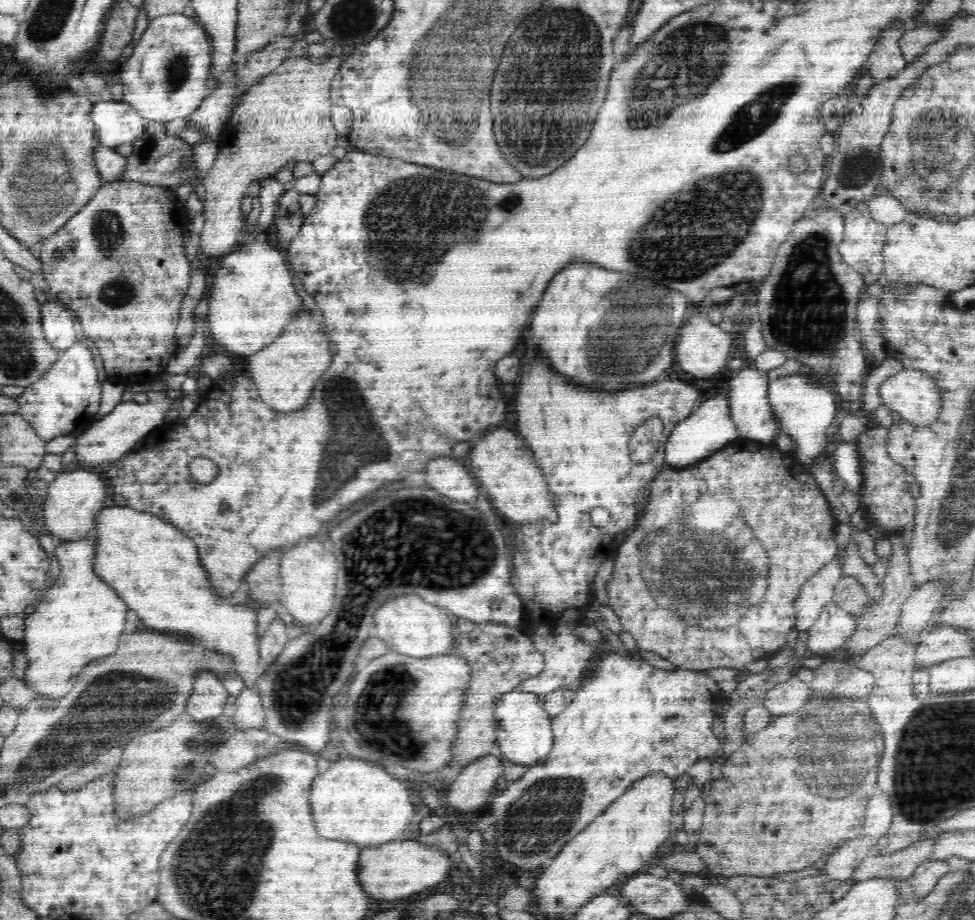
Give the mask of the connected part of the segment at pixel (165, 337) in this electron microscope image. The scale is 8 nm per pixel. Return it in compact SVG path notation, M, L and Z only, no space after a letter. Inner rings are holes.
M105 182L103 188L100 188L96 194L86 202L76 214L73 214L68 222L59 228L54 234L46 237L41 242L40 262L43 268L43 278L50 287L52 296L55 296L75 315L78 321L80 337L87 337L92 340L102 356L104 370L107 379L114 384L134 384L134 382L152 383L158 380L160 374L167 372L167 364L170 358L174 356L179 346L176 346L176 324L180 320L180 308L182 300L188 292L190 284L191 268L190 263L185 256L183 246L184 235L187 232L186 225L189 224L187 210L179 198L171 191L158 186L149 186L140 182Z

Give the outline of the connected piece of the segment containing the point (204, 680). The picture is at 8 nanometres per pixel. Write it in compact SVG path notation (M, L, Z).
M198 670L185 712L196 722L216 718L223 714L228 695L221 677L207 670Z

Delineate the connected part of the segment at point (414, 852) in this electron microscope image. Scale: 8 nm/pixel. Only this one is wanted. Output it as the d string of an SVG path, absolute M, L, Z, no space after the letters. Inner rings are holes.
M400 838L360 852L358 882L370 898L385 901L402 899L442 882L449 875L453 860L439 848L424 846L416 839Z

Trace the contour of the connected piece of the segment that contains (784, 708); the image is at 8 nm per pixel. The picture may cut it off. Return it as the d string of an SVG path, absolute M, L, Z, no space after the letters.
M794 673L786 682L773 684L762 703L772 716L792 714L803 709L811 693L810 684L800 680Z

